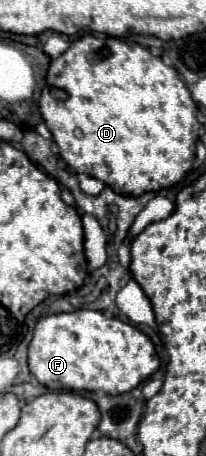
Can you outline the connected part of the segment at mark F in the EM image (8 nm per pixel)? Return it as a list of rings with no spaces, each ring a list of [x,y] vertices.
[[[77,309],[41,317],[29,343],[29,369],[49,389],[105,391],[119,395],[135,389],[159,369],[153,341],[131,323],[107,317],[103,311]]]

